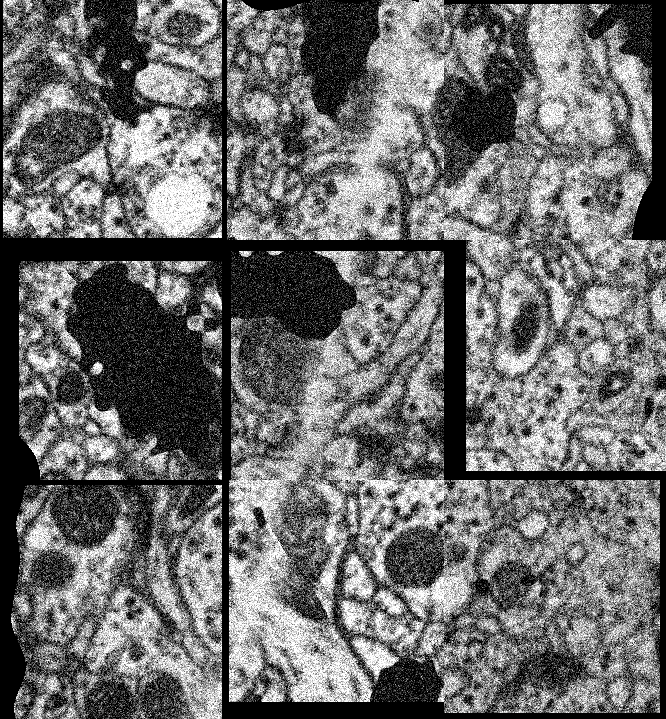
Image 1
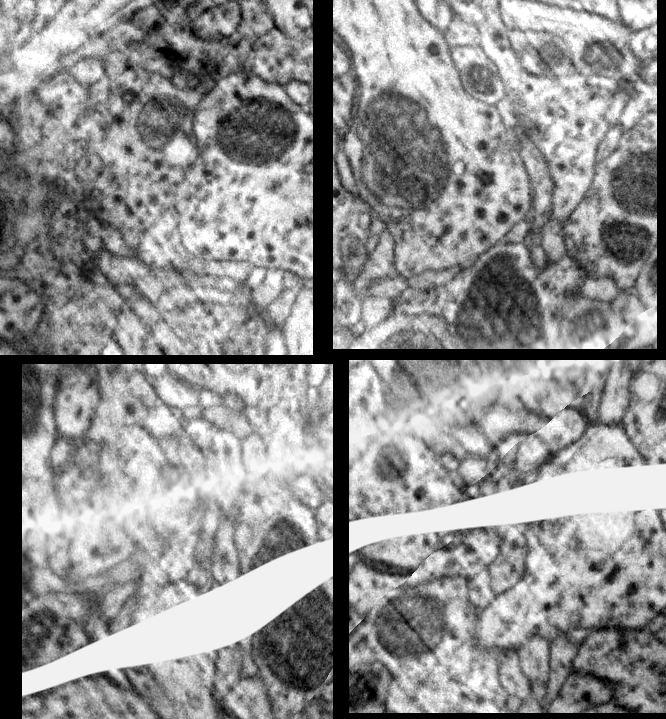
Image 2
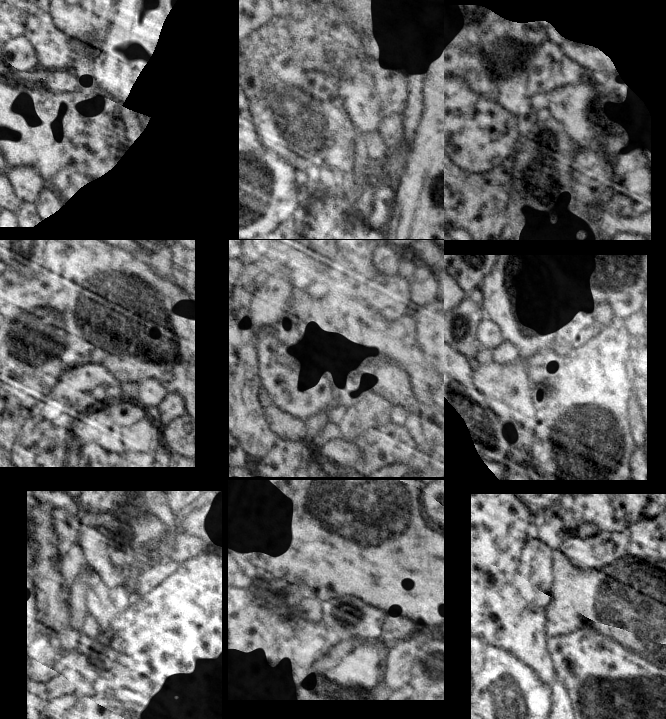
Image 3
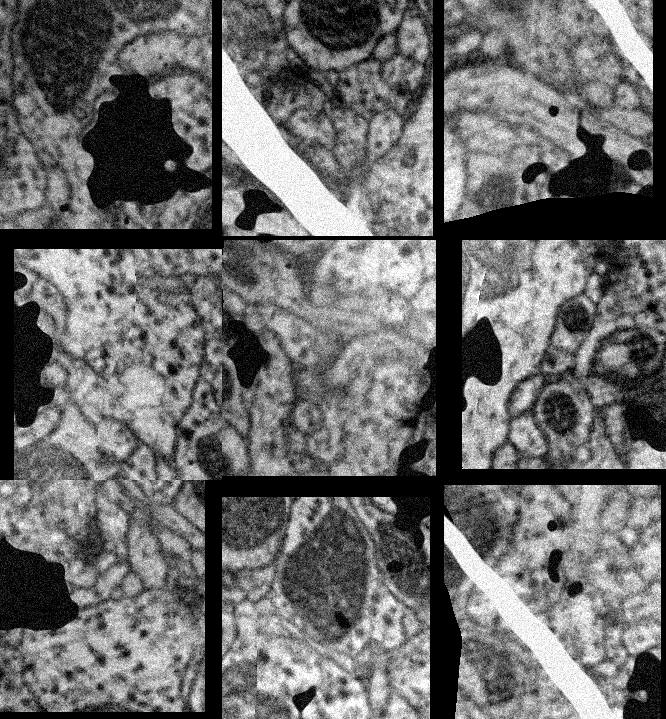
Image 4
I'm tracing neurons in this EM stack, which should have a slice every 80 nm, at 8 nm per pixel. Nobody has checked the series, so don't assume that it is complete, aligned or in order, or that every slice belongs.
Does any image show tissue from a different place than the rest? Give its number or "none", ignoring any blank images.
none

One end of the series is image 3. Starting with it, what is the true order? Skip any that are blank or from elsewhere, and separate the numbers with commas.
3, 4, 2, 1

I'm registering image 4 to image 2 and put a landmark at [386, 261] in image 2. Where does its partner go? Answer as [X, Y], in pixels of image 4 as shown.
[228, 613]

